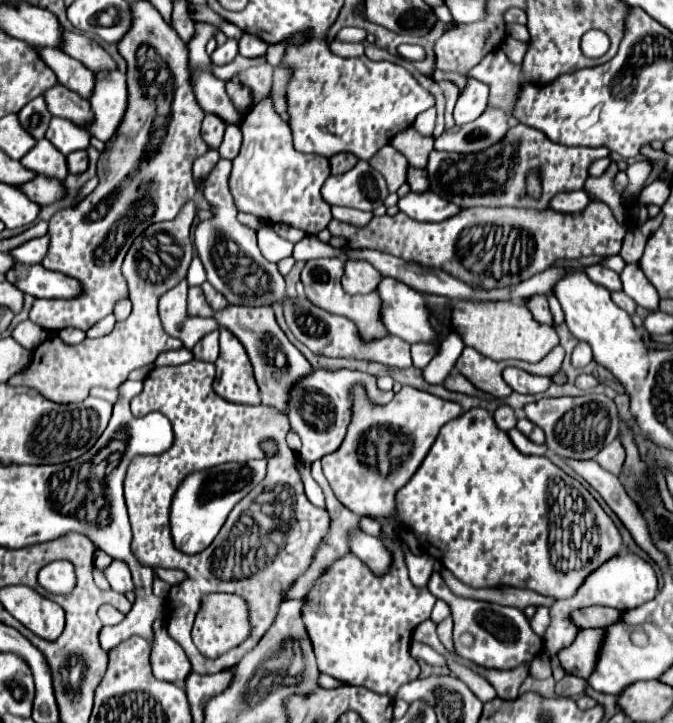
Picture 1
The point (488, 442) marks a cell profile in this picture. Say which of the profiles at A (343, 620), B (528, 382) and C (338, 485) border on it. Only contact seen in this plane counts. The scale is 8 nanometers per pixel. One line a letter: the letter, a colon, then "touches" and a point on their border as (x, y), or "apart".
A: touches (392, 524)
B: apart
C: touches (417, 469)

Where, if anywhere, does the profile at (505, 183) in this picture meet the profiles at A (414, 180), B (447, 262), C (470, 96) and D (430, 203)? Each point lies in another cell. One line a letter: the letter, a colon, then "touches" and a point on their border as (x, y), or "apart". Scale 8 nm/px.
A: touches (427, 178)
B: touches (504, 206)
C: apart
D: touches (444, 199)

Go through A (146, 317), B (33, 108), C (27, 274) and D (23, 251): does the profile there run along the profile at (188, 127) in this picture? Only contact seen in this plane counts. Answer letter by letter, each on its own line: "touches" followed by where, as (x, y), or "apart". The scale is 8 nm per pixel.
A: touches (137, 237)
B: apart
C: touches (67, 276)
D: touches (47, 248)

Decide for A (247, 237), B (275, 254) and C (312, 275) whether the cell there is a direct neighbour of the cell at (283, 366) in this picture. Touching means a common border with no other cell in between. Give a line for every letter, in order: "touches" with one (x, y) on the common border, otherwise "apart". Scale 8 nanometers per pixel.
A: touches (250, 305)
B: apart
C: apart

